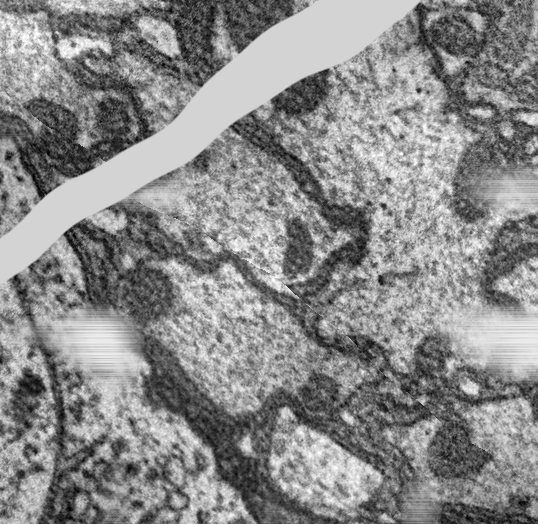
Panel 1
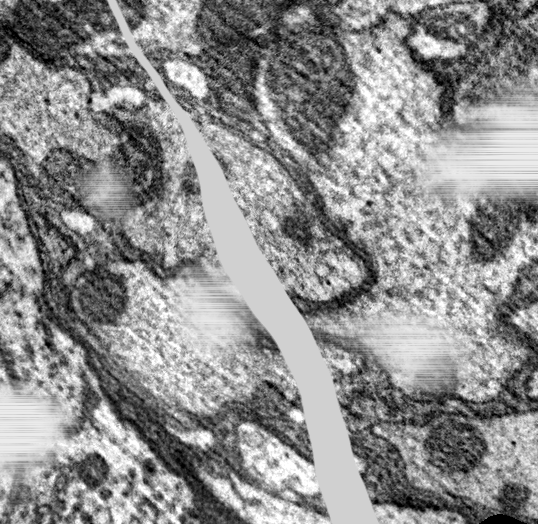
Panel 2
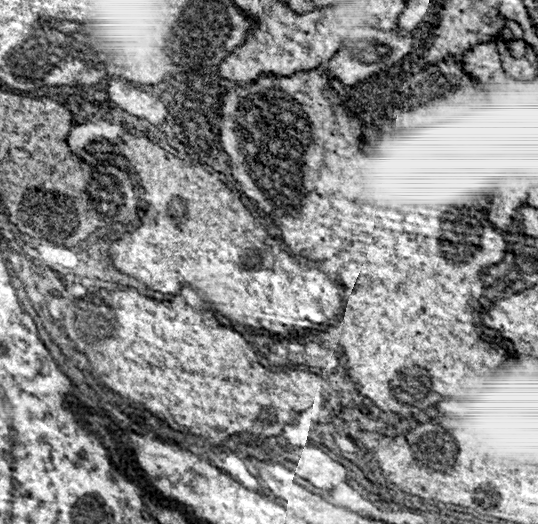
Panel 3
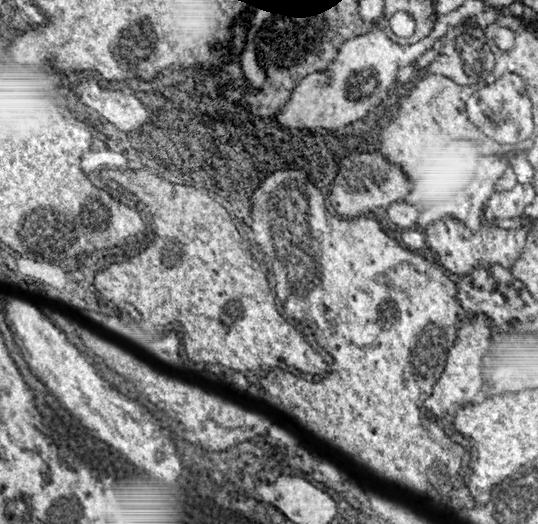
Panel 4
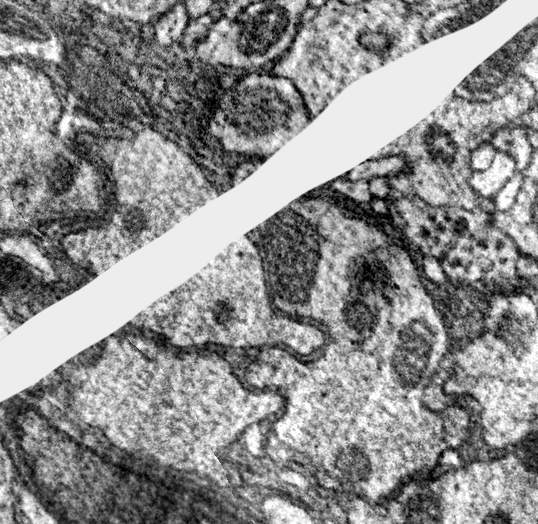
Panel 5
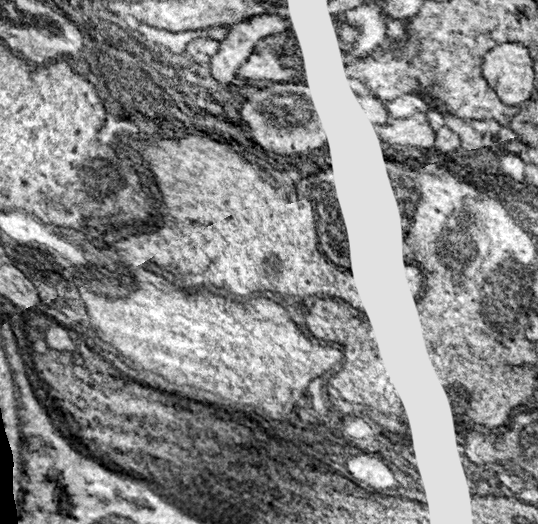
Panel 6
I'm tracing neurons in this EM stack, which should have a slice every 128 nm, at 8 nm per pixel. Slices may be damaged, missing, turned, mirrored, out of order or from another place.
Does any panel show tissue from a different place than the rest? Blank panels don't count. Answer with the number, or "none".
none

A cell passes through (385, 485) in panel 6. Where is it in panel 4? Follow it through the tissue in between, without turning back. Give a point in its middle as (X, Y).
(308, 506)

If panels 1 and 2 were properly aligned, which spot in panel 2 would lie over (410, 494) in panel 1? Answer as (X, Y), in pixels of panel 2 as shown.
(398, 480)

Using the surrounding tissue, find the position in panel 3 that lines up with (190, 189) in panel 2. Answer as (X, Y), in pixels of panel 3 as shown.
(177, 215)

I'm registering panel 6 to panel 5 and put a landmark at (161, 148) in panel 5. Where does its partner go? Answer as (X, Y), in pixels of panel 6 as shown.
(209, 147)

